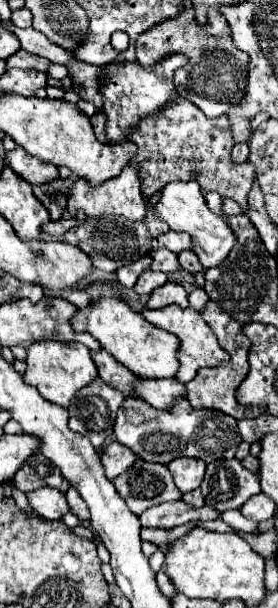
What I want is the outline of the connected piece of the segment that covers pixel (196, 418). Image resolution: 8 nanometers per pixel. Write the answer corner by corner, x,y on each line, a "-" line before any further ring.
127,397
115,419
115,439
129,447
139,459
167,465
175,457
195,457
205,463
213,463
217,459
233,459
237,445
241,443
241,435
237,429
237,421
217,409
195,409
189,405
185,397
179,397
179,415
171,411
153,409
149,403

